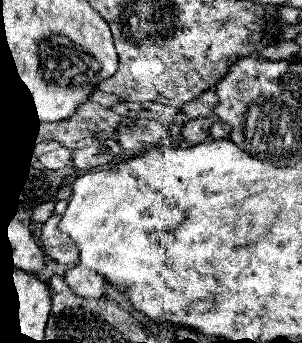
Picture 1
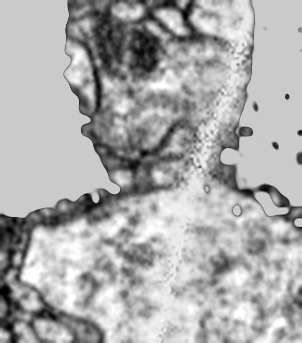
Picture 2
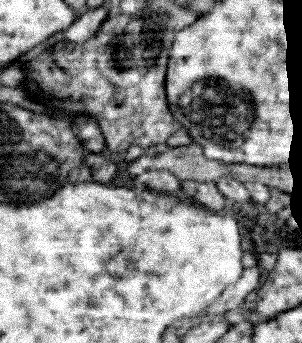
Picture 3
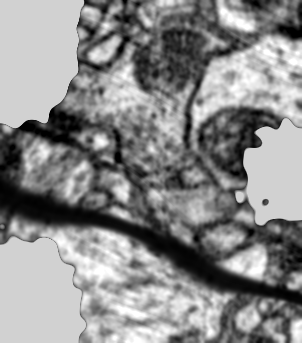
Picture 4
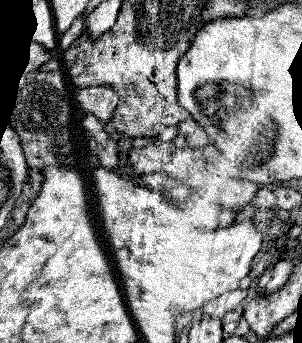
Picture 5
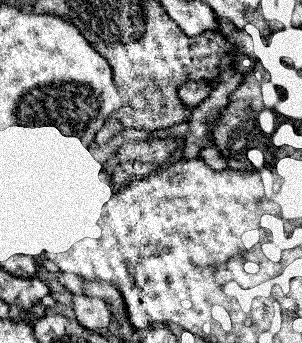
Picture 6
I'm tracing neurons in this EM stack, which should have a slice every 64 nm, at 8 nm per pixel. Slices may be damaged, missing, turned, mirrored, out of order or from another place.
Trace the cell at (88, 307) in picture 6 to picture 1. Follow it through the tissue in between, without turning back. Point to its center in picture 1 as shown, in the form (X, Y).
(86, 283)

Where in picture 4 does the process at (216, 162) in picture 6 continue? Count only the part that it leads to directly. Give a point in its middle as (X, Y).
(94, 201)

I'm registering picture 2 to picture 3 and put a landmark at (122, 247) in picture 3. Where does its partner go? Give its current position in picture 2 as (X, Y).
(147, 252)

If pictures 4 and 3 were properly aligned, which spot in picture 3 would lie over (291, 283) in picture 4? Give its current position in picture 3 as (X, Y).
(266, 265)

